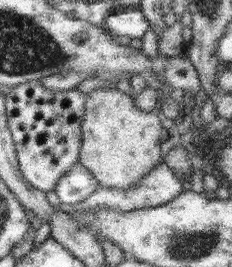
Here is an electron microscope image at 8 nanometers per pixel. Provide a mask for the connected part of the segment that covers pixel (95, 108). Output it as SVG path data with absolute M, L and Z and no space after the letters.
M116 88L97 89L88 97L79 162L95 174L101 186L122 190L135 187L165 158L162 155L165 131L158 112L140 110L132 96Z

